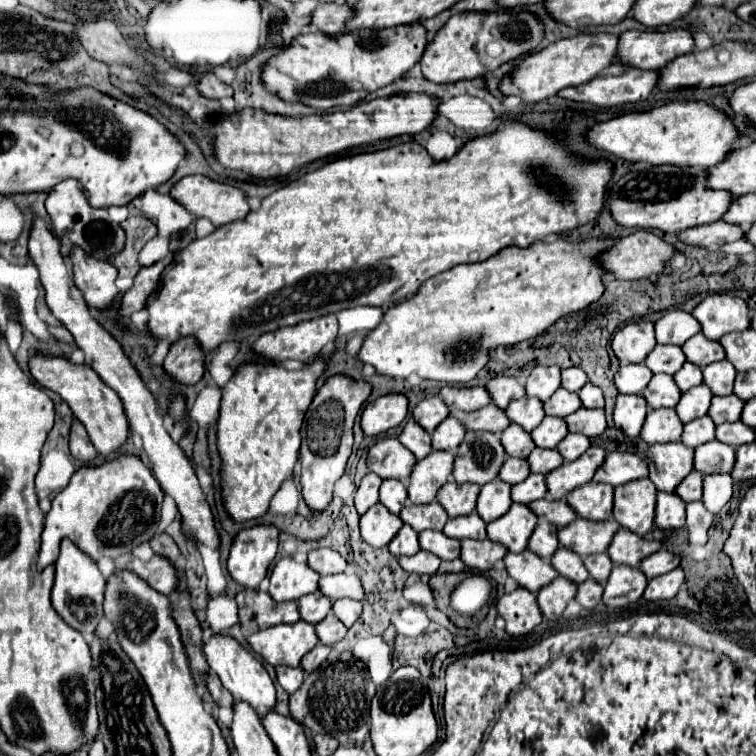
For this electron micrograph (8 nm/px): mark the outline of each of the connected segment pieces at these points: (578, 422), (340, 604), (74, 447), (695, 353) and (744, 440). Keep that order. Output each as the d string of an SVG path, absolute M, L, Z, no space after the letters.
M579 408L577 412L569 414L565 418L565 422L569 426L569 432L579 432L579 434L585 434L587 438L599 436L607 428L607 420L605 420L605 410L603 408L593 408L593 410Z
M339 598L337 602L333 602L333 612L339 616L339 620L351 628L355 624L355 620L361 616L361 608L363 604L357 600L349 600L349 598Z
M73 418L73 426L71 426L71 434L69 434L69 448L71 448L71 454L85 464L93 462L97 456L97 450L93 448L93 444L85 432L85 426L77 418Z
M701 332L683 344L683 354L689 362L693 362L701 368L711 364L711 362L719 362L725 358L725 350L721 348L721 344L705 338Z
M725 422L717 426L717 440L731 444L733 448L739 448L741 444L749 444L755 440L755 430L747 424L739 422Z

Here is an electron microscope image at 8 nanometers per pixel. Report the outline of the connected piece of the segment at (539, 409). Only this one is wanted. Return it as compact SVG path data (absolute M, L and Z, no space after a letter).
M537 398L515 400L513 404L509 404L509 408L505 412L511 418L511 422L523 426L527 432L531 432L535 426L539 426L541 420L545 418L543 402L537 400Z

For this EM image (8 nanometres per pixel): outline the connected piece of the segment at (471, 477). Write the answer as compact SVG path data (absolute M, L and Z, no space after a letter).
M473 432L465 434L465 440L459 444L459 452L455 456L453 478L473 484L487 484L497 478L501 464L505 462L505 448L493 432Z

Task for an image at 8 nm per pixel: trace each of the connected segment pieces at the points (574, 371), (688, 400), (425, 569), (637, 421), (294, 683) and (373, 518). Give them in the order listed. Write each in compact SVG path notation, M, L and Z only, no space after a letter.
M577 366L565 368L561 372L561 386L565 390L569 390L569 392L579 392L585 382L587 382L587 374L581 368L577 368Z
M699 384L695 388L691 388L689 392L685 392L677 404L677 414L681 418L681 422L691 422L695 418L701 418L707 414L709 404L711 404L713 392L709 392L707 384Z
M419 550L417 554L413 556L401 556L399 558L399 564L405 572L409 574L419 574L419 576L433 576L441 564L441 560L437 556L433 556L431 552L425 552L425 550Z
M619 394L615 404L615 426L623 430L627 436L639 436L643 422L647 416L645 398L639 394Z
M287 666L277 668L277 682L283 686L287 694L293 694L303 684L303 676L305 672L301 670L301 666L299 668L287 668Z
M383 504L371 506L363 516L361 516L361 536L367 544L381 548L387 546L393 536L401 530L403 522L399 520L397 514L389 512Z

